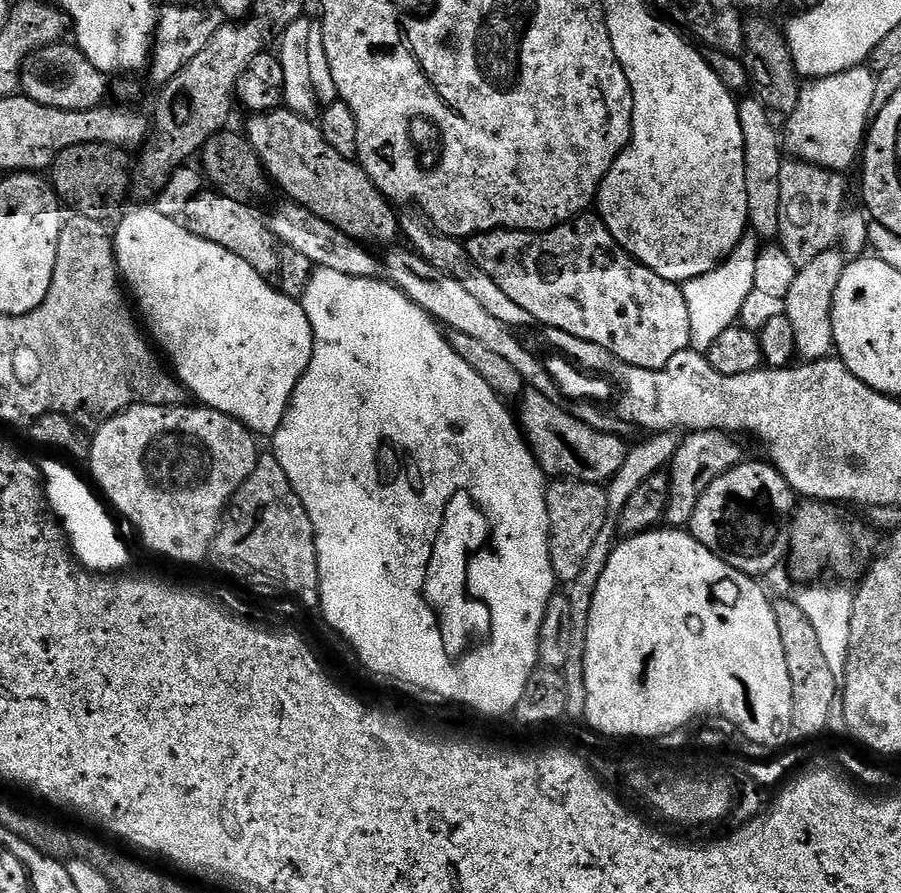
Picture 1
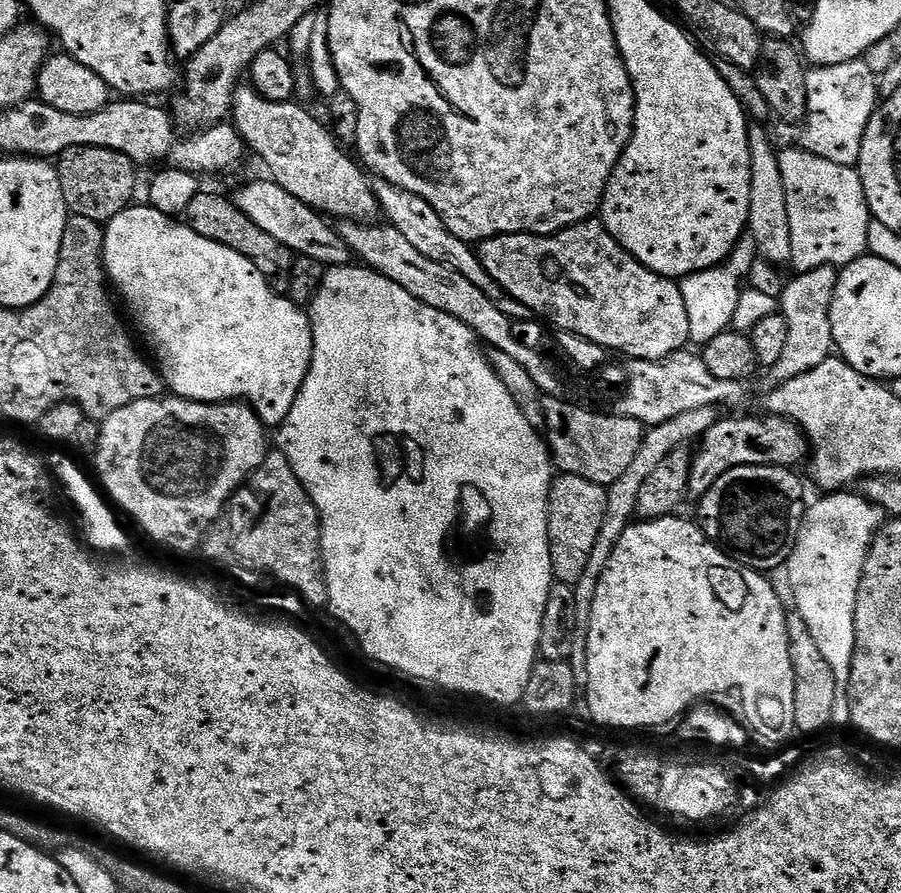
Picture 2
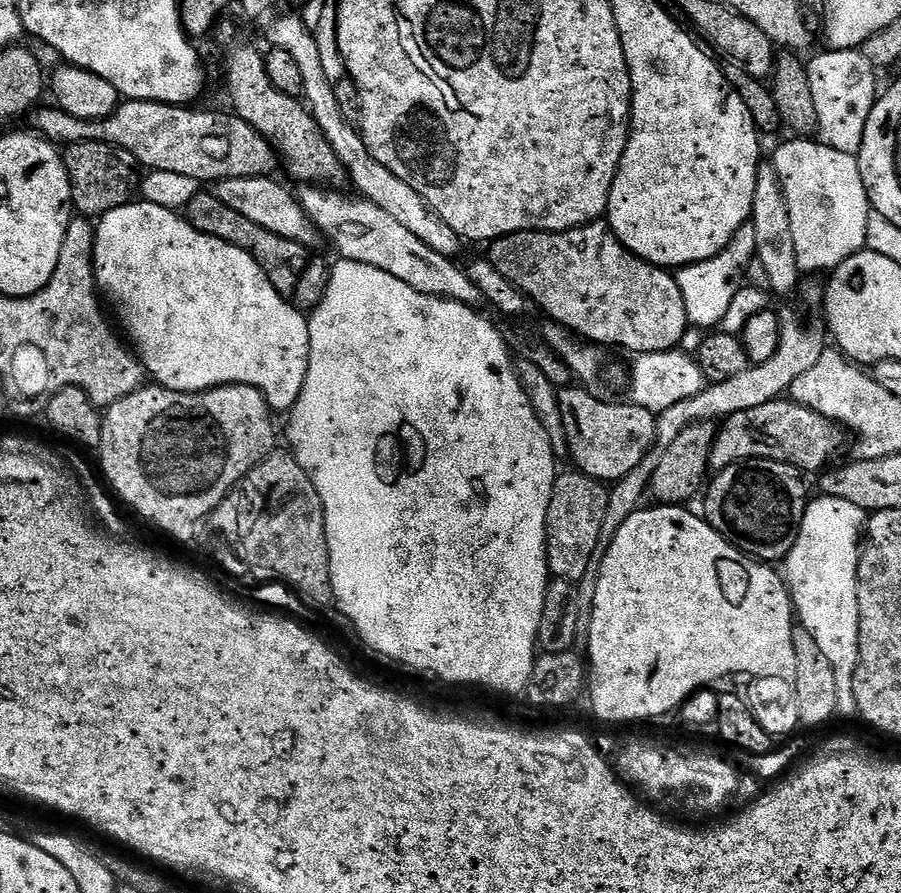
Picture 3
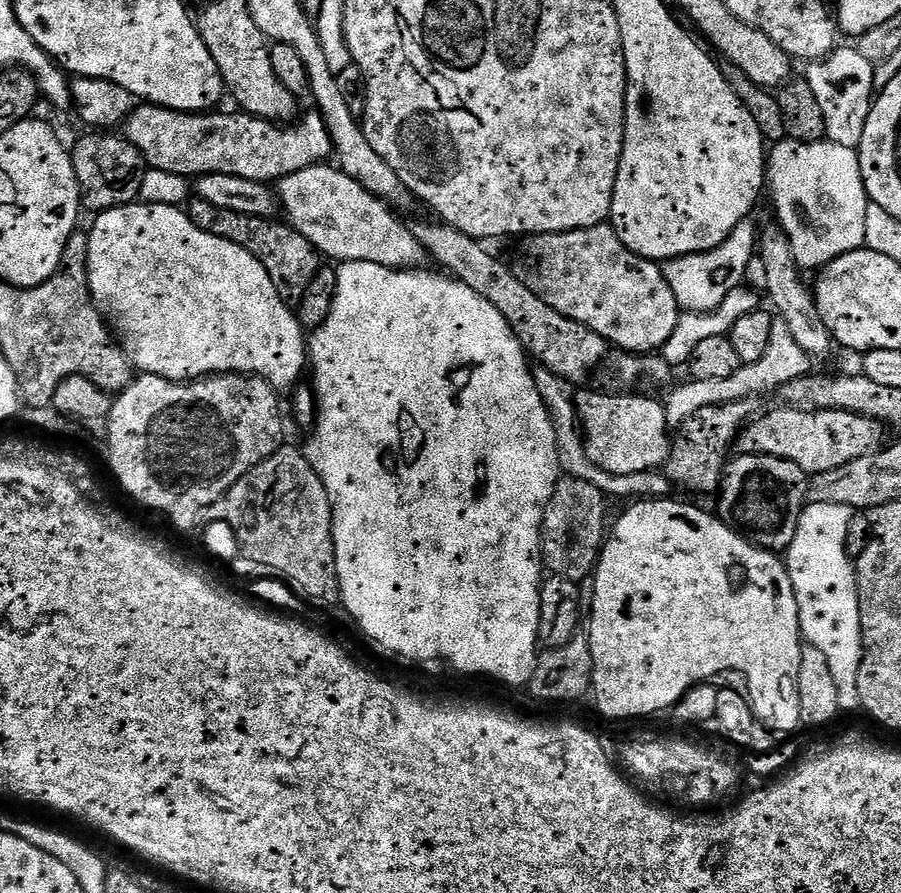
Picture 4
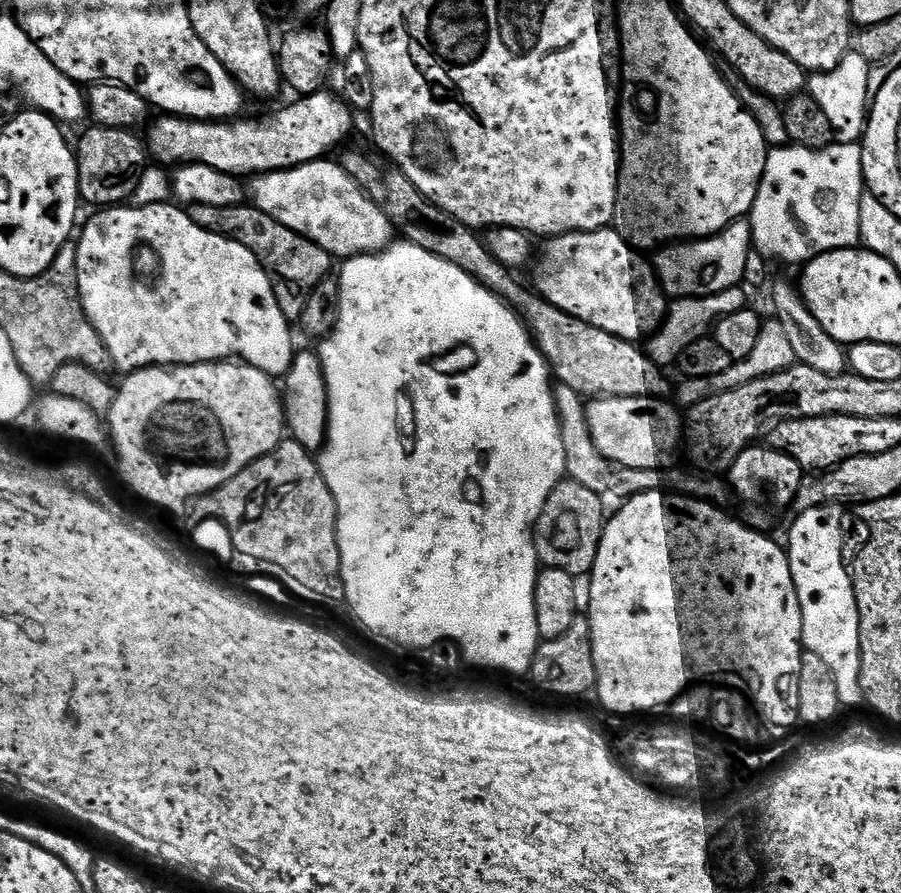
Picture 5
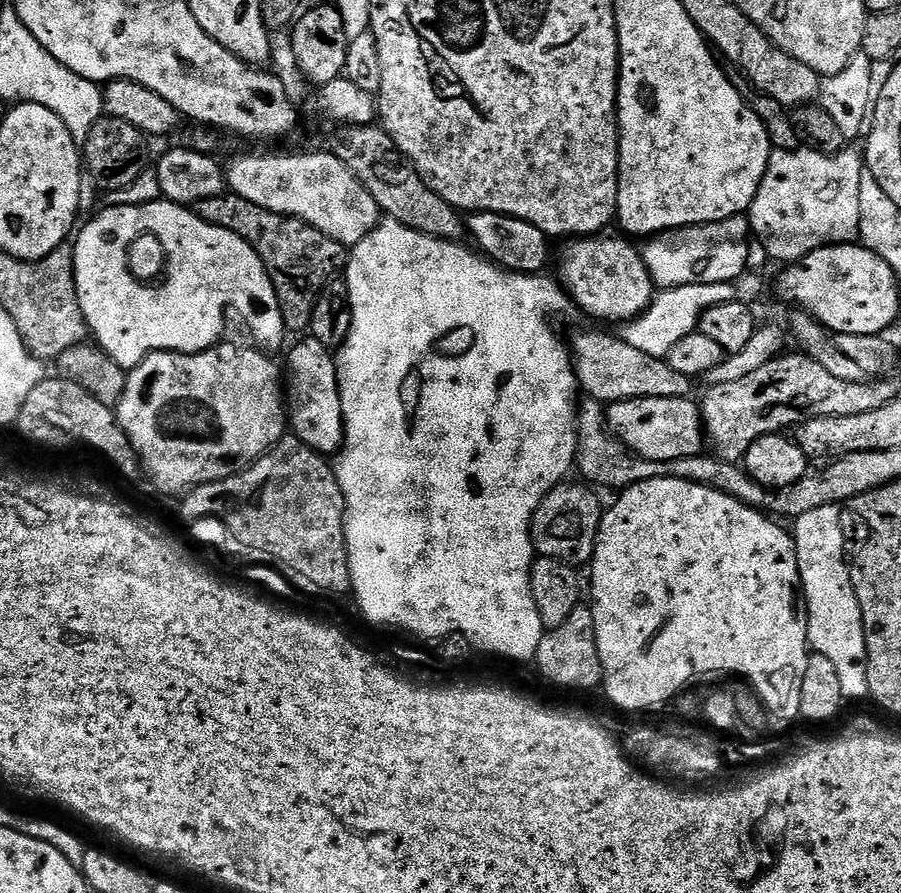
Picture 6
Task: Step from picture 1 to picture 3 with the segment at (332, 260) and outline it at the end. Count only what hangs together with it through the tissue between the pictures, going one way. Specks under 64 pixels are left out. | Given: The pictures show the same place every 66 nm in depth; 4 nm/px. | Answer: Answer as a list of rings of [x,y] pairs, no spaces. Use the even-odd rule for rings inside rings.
[[[266,175],[218,180],[214,184],[214,194],[218,202],[226,202],[230,210],[238,210],[238,214],[250,218],[250,222],[255,222],[257,226],[262,226],[265,230],[274,230],[274,234],[282,234],[282,238],[290,238],[303,248],[315,249],[315,244],[321,243],[322,240],[320,231],[306,214],[299,199],[294,198],[294,192],[283,188],[278,181],[272,179],[271,175]]]

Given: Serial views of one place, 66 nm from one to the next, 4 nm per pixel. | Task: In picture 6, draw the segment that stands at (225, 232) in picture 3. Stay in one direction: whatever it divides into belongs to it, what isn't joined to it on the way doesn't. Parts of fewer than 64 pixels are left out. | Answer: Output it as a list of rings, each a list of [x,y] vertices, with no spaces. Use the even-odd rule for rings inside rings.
[[[235,194],[200,200],[194,206],[194,211],[207,224],[238,234],[256,251],[258,258],[262,258],[278,294],[285,329],[289,333],[307,333],[320,291],[331,280],[337,279],[339,272],[336,271],[339,268],[341,271],[345,267],[345,245],[334,242],[334,238],[322,234],[322,230],[314,230],[314,226],[306,222],[296,220],[292,216],[274,214],[270,210],[262,210],[262,206],[254,206],[254,202],[246,202],[246,198]]]

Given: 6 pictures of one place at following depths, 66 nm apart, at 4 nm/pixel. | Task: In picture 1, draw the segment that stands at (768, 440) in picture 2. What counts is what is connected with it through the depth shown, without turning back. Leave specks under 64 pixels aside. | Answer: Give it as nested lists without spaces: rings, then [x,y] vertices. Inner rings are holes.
[[[715,428],[701,432],[688,432],[679,441],[677,452],[666,468],[668,505],[663,519],[669,525],[687,525],[688,519],[694,514],[694,506],[698,506],[698,498],[702,498],[706,486],[710,486],[710,482],[714,482],[714,478],[726,474],[726,470],[730,470],[745,459],[744,452],[736,440],[739,439],[735,435],[721,432],[719,428]]]

